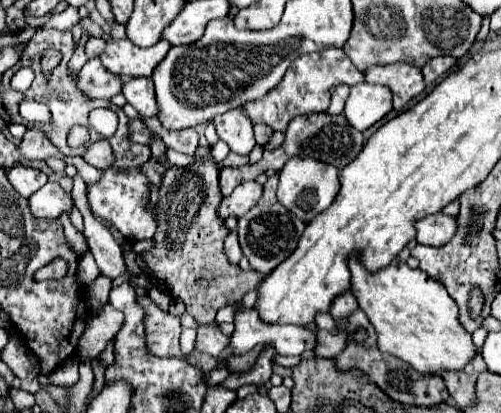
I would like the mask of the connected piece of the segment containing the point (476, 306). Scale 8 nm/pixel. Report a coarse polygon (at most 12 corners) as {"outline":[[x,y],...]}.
{"outline":[[478,289],[468,299],[470,315],[478,317],[484,297]]}

